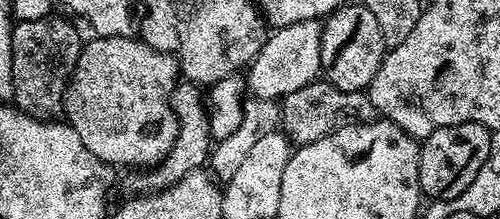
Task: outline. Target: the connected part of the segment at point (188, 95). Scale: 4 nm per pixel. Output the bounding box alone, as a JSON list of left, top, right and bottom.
[124,80,214,195]

